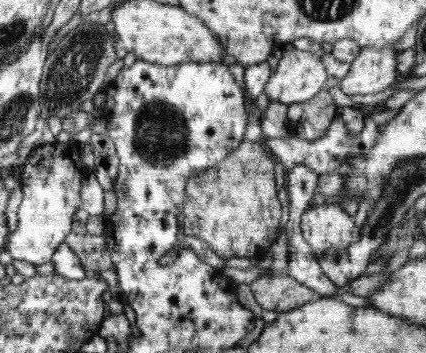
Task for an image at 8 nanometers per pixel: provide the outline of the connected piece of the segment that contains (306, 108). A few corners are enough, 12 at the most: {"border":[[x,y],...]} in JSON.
{"border":[[326,89],[289,104],[290,136],[324,137],[337,107]]}

